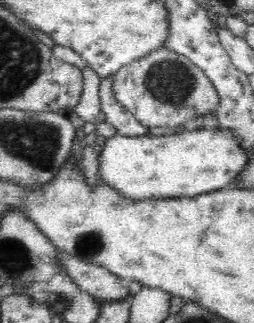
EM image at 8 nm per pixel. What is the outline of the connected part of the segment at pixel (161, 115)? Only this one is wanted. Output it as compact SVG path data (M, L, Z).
M165 47L122 66L113 78L115 99L147 128L192 124L208 112L215 113L220 96L211 79L187 57Z

